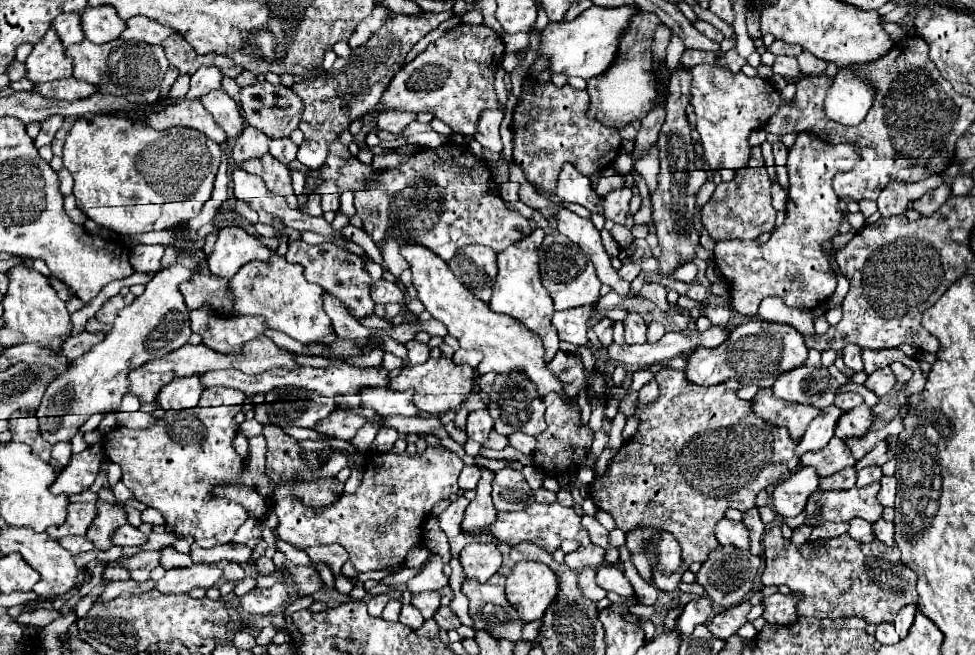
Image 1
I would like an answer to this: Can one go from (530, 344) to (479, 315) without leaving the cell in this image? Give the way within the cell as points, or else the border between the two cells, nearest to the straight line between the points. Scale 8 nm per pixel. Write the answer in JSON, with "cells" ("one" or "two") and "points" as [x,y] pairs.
{"cells":"one","points":[[514,334]]}

